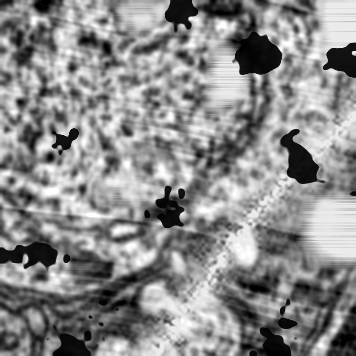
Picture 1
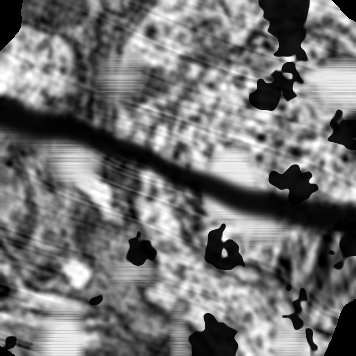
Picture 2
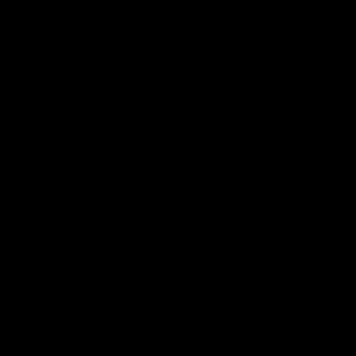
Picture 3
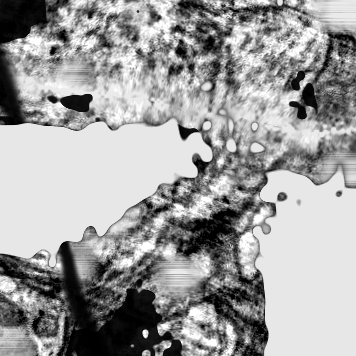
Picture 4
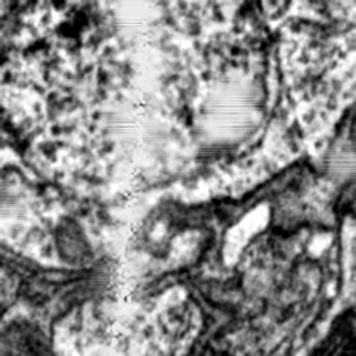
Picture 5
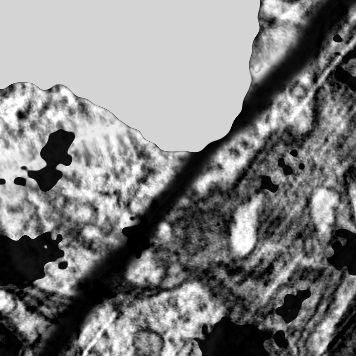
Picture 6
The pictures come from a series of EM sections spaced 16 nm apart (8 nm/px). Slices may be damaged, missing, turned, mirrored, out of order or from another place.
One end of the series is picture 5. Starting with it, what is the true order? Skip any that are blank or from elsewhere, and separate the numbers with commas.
5, 4, 2, 6, 1

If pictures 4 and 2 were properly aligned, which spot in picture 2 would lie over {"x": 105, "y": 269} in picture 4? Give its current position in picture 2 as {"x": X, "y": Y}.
{"x": 128, "y": 109}

